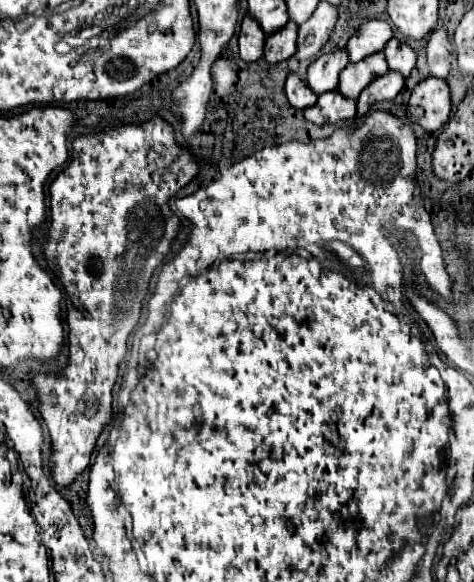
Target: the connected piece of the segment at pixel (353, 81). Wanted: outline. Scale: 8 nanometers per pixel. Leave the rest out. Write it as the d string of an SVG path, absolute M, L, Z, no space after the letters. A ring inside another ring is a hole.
M373 53L371 57L365 57L359 63L349 63L339 77L339 91L343 97L357 101L359 93L375 81L375 77L383 77L389 71L385 55L383 53Z

